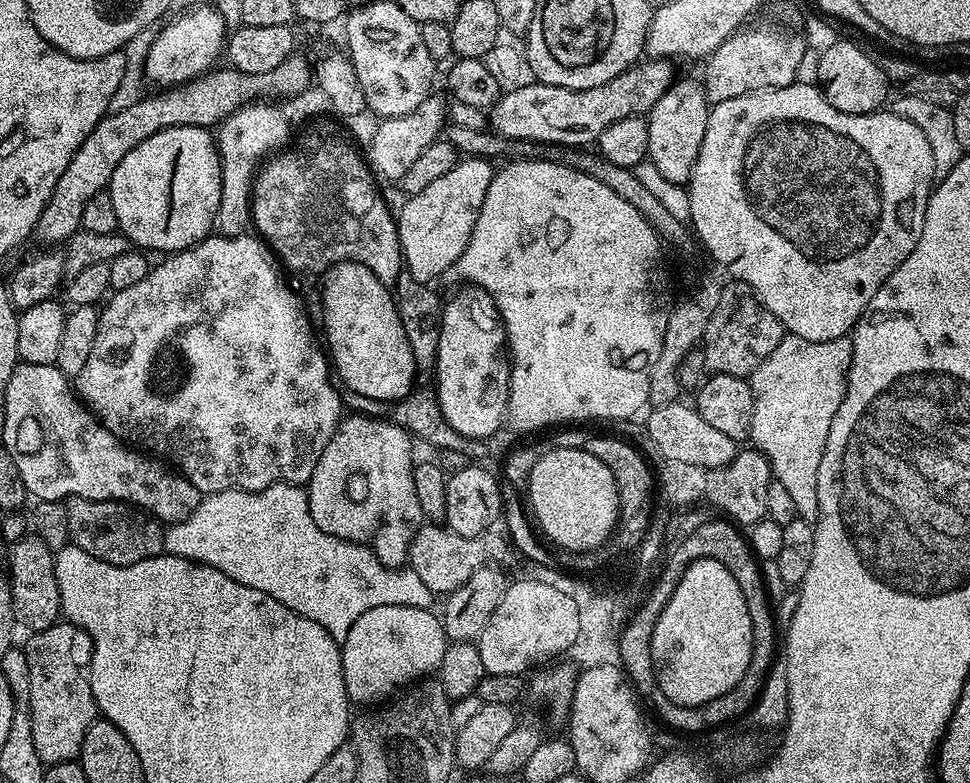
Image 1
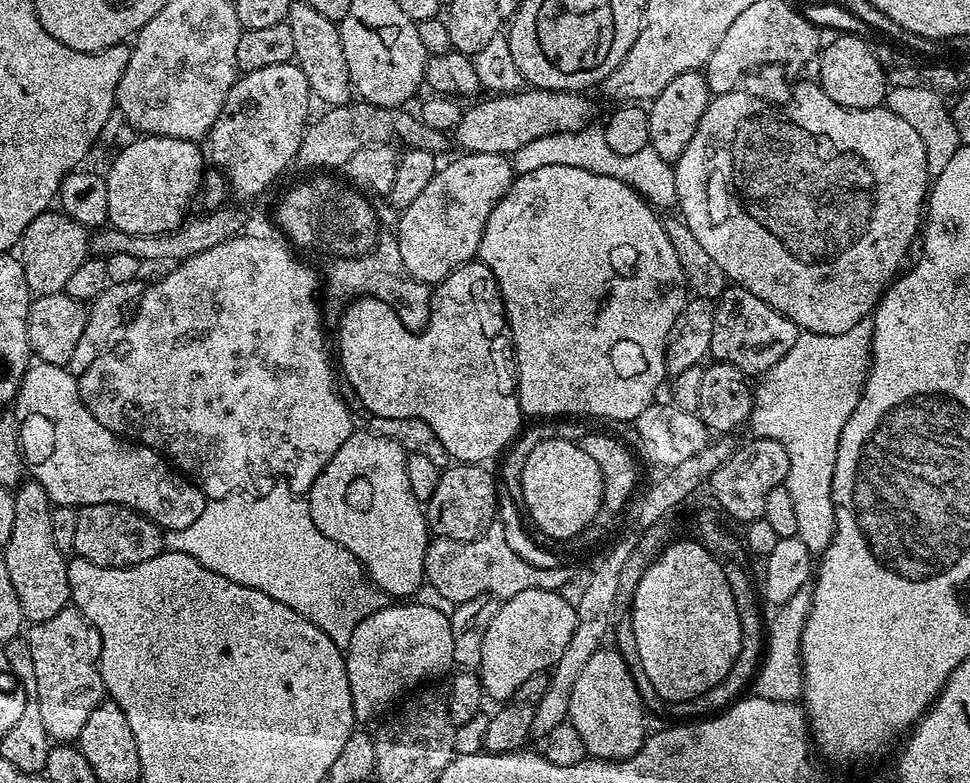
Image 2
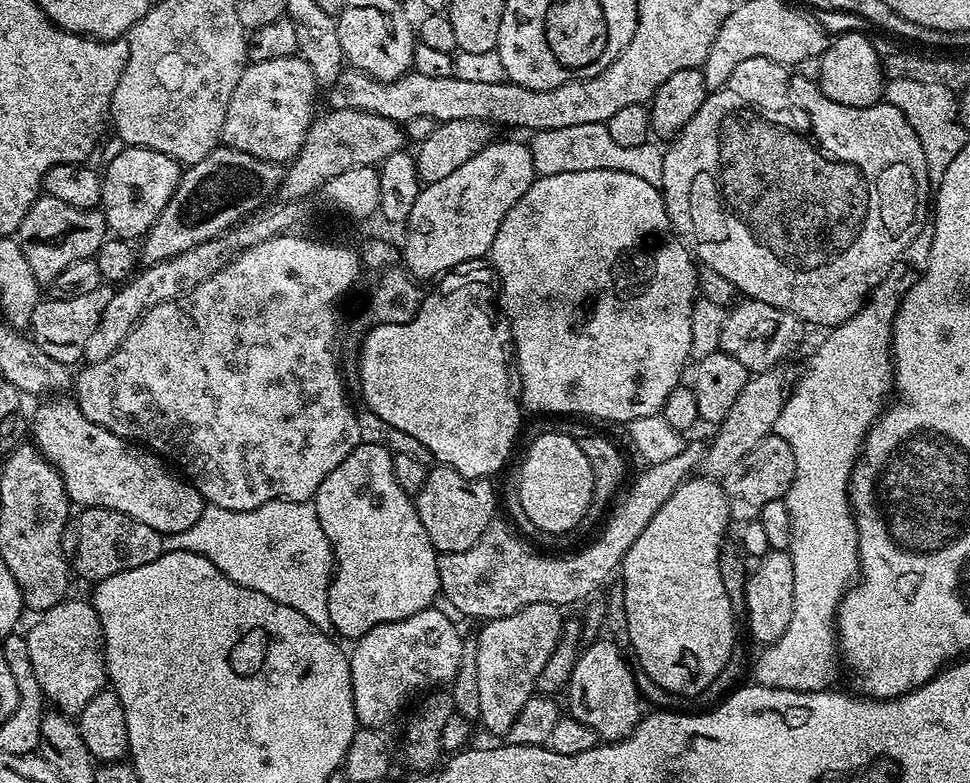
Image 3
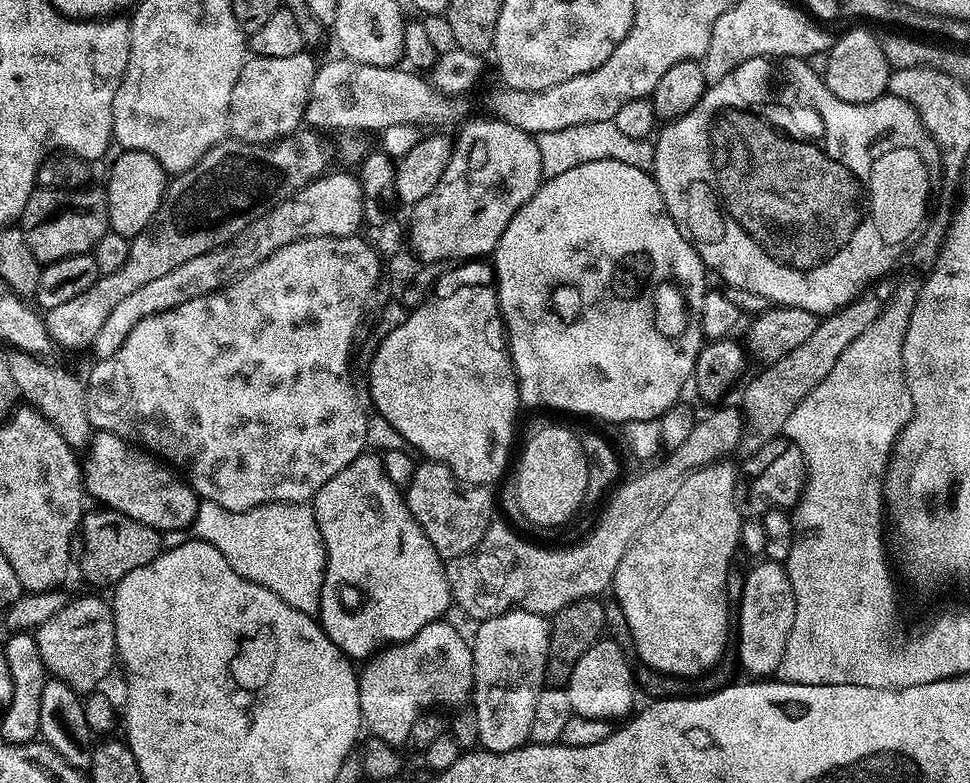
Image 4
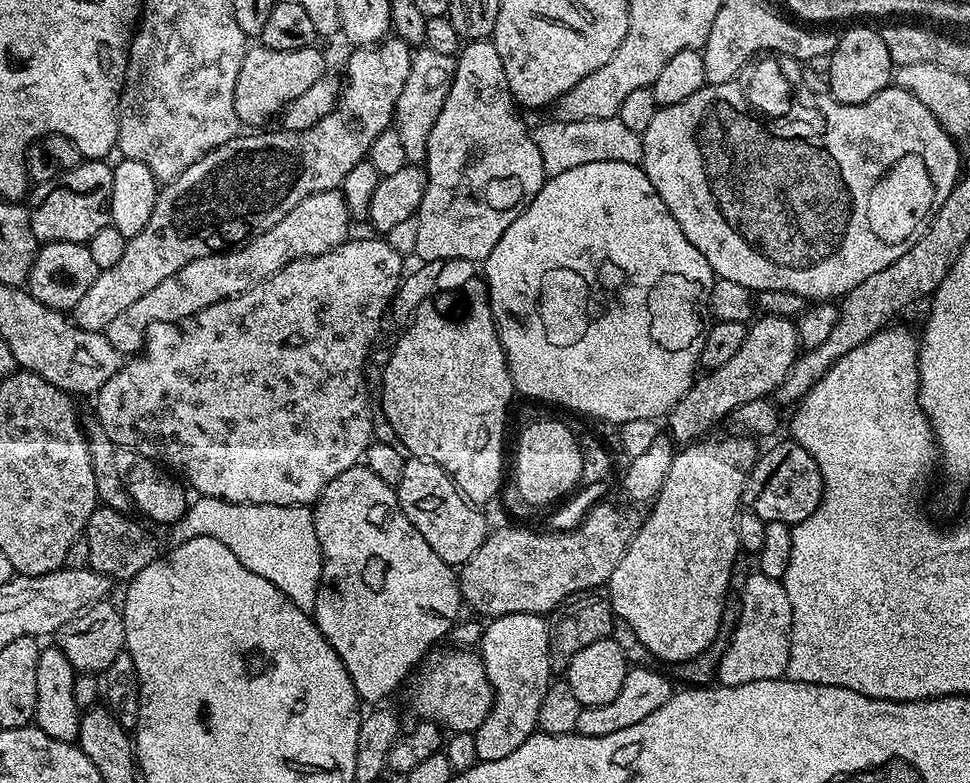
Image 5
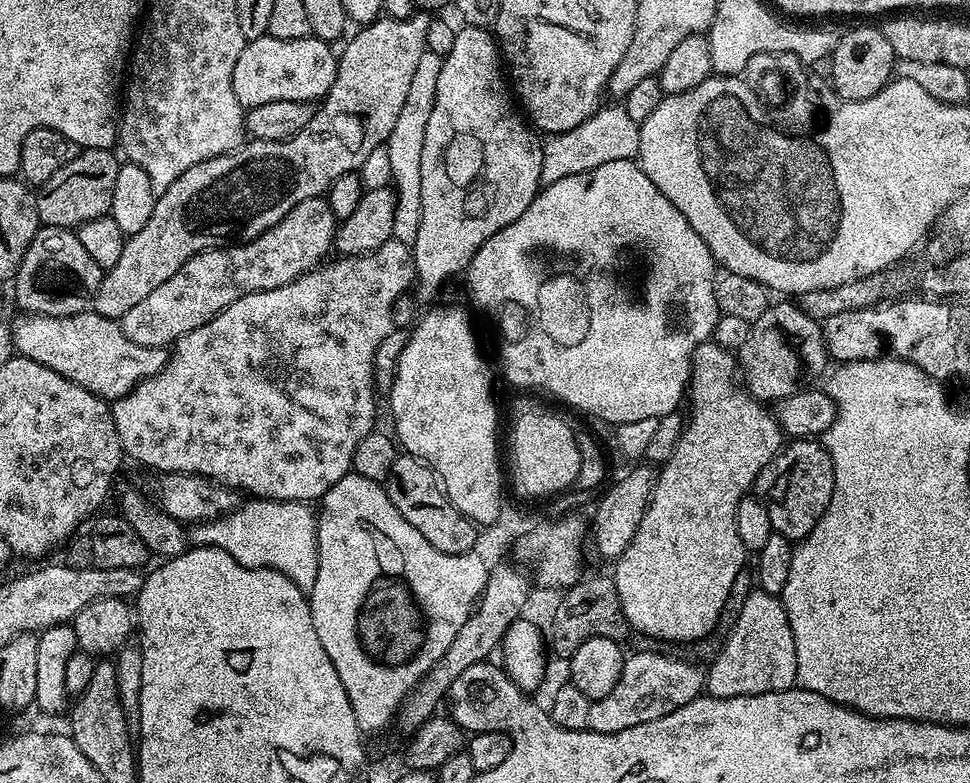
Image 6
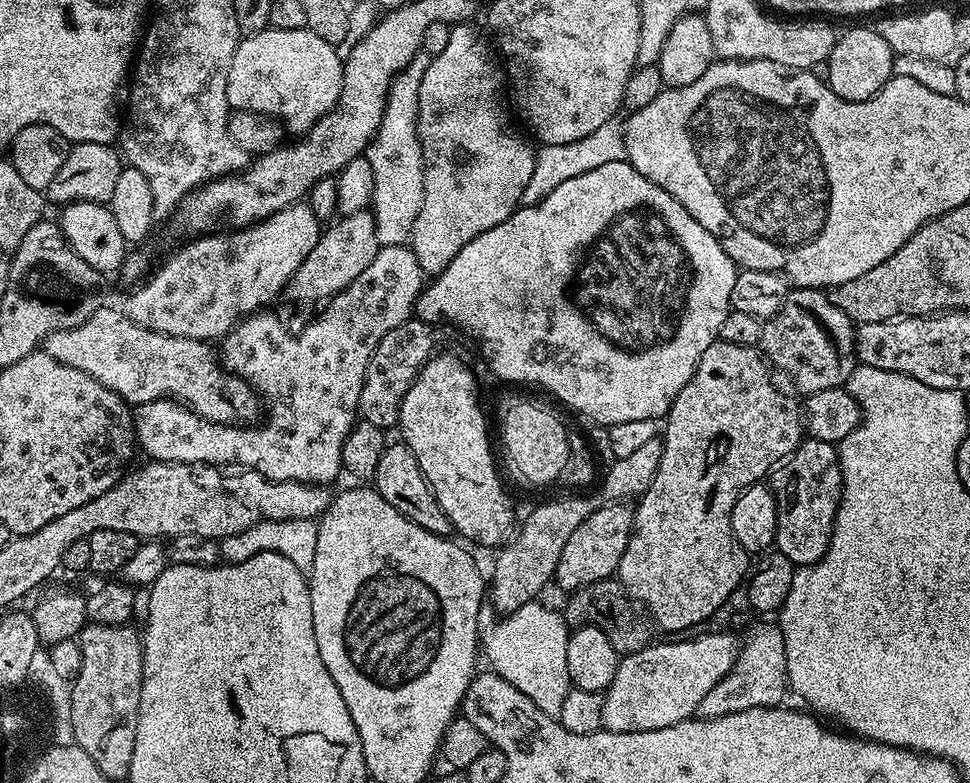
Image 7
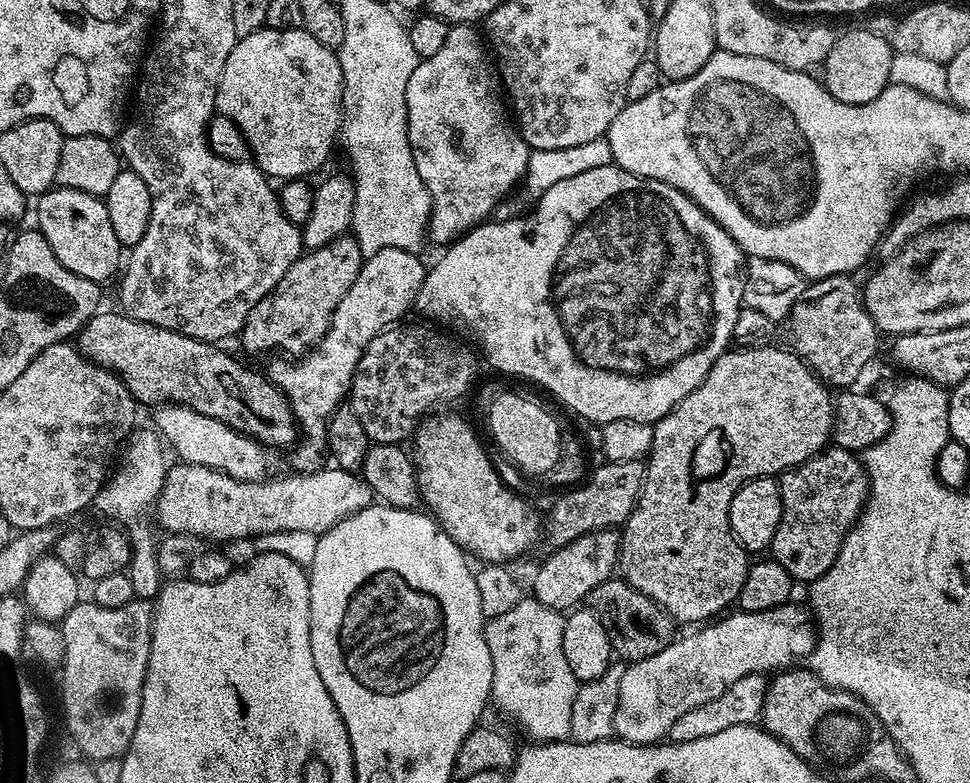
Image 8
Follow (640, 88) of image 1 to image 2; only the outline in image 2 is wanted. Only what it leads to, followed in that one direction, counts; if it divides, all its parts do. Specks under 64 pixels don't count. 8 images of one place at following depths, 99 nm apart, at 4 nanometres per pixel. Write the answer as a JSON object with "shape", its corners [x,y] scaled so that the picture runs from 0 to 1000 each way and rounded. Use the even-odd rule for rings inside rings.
{"shape":[[[545,111],[543,115],[537,115],[535,117],[526,117],[523,120],[507,120],[502,125],[503,128],[496,126],[494,130],[496,133],[491,133],[488,138],[479,137],[474,146],[474,153],[470,157],[468,165],[468,179],[475,184],[477,193],[479,195],[484,194],[496,194],[497,197],[513,197],[514,199],[524,199],[525,197],[534,193],[537,186],[542,186],[542,181],[551,181],[551,176],[563,176],[563,171],[584,171],[585,169],[591,169],[592,166],[601,166],[604,162],[607,162],[611,157],[610,153],[614,148],[614,138],[605,128],[605,121],[599,120],[597,116],[593,117],[568,117],[562,112],[551,112]]]}

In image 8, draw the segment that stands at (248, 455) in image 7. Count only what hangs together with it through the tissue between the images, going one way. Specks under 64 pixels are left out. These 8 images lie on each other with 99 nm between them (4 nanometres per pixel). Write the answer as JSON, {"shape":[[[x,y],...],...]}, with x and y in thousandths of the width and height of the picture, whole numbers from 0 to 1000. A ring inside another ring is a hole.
{"shape":[[[399,317],[390,319],[390,324],[378,328],[371,342],[369,355],[365,365],[348,386],[346,398],[342,404],[340,416],[336,427],[328,438],[318,446],[316,451],[298,462],[293,457],[280,457],[274,469],[274,479],[281,490],[287,492],[293,499],[293,507],[299,513],[301,527],[307,543],[308,561],[300,573],[301,593],[306,604],[327,603],[335,596],[336,579],[338,575],[338,536],[344,529],[344,524],[352,520],[358,512],[359,499],[363,496],[363,480],[367,476],[369,462],[377,447],[377,442],[390,428],[391,424],[398,423],[409,411],[415,410],[416,402],[428,390],[429,377],[437,359],[439,337],[432,332],[429,322],[420,322],[409,317]]]}

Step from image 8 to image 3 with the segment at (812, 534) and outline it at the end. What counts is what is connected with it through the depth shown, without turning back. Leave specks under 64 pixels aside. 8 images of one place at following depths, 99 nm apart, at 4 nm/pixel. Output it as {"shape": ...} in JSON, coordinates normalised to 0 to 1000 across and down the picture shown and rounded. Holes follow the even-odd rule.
{"shape":[[[799,554],[791,557],[765,590],[760,590],[754,598],[753,605],[744,610],[748,641],[751,642],[751,656],[756,665],[770,667],[782,660],[786,646],[790,641],[807,639],[811,633],[814,621],[819,616],[819,575],[814,575],[814,564]]]}

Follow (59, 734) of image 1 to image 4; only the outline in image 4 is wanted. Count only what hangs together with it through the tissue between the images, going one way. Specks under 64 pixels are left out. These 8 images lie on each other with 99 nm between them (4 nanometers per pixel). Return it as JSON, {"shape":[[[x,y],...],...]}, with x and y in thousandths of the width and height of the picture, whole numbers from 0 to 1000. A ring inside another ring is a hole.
{"shape":[[[82,761],[79,766],[71,765],[66,777],[60,779],[60,784],[56,784],[51,792],[43,794],[41,802],[36,803],[35,811],[39,820],[39,835],[43,835],[46,860],[68,871],[68,876],[72,876],[77,884],[84,886],[100,883],[106,875],[103,872],[110,866],[115,848],[118,853],[122,843],[120,801],[115,788],[115,773],[110,765],[102,766],[99,761]]]}

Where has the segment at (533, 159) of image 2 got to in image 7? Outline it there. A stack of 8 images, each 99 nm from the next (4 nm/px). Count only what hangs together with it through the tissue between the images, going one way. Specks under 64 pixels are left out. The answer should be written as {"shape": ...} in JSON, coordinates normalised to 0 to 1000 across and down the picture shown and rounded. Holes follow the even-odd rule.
{"shape":[[[634,152],[616,161],[604,171],[604,176],[596,176],[596,181],[584,181],[582,184],[563,184],[553,189],[553,206],[551,207],[551,222],[546,222],[546,232],[542,232],[539,259],[541,262],[554,261],[567,248],[579,232],[588,227],[596,227],[596,222],[605,222],[613,217],[615,212],[626,212],[628,207],[637,207],[645,201],[645,181],[643,180],[643,165]]]}

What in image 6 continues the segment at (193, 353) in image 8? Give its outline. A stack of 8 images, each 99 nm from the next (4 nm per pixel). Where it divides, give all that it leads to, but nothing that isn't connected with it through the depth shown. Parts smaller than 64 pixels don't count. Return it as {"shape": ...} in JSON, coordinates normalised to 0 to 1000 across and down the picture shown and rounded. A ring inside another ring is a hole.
{"shape":[[[98,396],[75,404],[21,401],[18,405],[11,410],[12,443],[20,453],[43,462],[43,467],[52,467],[52,473],[60,473],[64,483],[80,488],[80,493],[112,513],[125,511],[144,487],[163,478],[173,466],[174,451],[170,446],[134,437],[121,410]]]}

